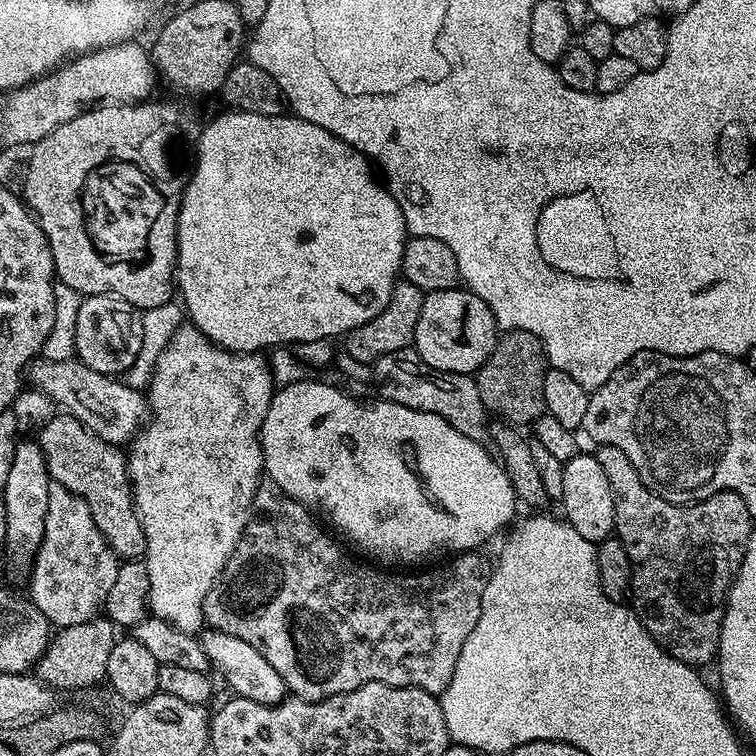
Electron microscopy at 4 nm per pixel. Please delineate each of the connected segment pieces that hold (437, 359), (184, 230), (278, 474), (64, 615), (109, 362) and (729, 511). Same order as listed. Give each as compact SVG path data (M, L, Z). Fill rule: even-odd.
M457 286L425 295L422 314L418 314L418 326L414 330L414 349L426 366L443 372L475 374L490 358L497 339L494 314L478 294Z
M235 110L225 113L225 116L210 121L200 136L200 157L196 160L196 169L191 169L178 214L174 284L191 327L197 328L210 342L228 352L260 354L265 351L263 348L273 350L314 339L340 338L370 322L370 318L378 318L378 314L386 310L394 286L398 283L404 246L410 237L398 202L378 179L368 157L354 150L354 146L342 138L330 134L330 130L314 126L314 122L306 122L295 114L267 116Z
M311 378L277 387L273 391L270 410L266 410L259 438L267 479L282 486L284 493L292 500L319 514L325 521L328 519L342 535L349 536L362 551L369 552L377 560L373 560L377 565L424 566L432 562L427 560L432 560L435 556L447 557L449 554L470 552L479 549L479 544L486 543L491 536L498 535L500 531L503 533L513 523L512 515L516 512L516 504L518 505L518 493L514 490L503 463L485 445L474 442L474 438L466 438L466 434L454 430L454 426L450 426L446 418L438 418L438 414L410 410L410 406L398 406L383 398L376 398L373 404L367 404L364 400L355 400L354 397L347 396L342 389L335 388L332 384L323 384L318 378Z
M61 484L50 486L50 506L46 510L46 530L36 551L36 558L30 565L32 571L32 592L30 599L38 610L57 629L76 626L101 615L106 594L110 594L110 586L120 569L121 561L110 550L110 546L102 538L98 526L94 526L94 514L90 514L90 506L82 502L70 490Z
M94 295L85 297L76 319L76 356L98 373L120 376L131 368L143 351L143 311L117 296Z
M599 445L594 455L610 481L614 494L615 539L626 546L626 554L632 567L630 604L642 626L674 658L686 665L701 666L717 659L720 650L720 631L724 621L724 605L728 590L736 579L736 571L744 561L748 539L754 530L754 518L746 510L746 502L733 492L719 492L696 504L671 504L654 494L638 478L638 470L618 450L618 446Z

